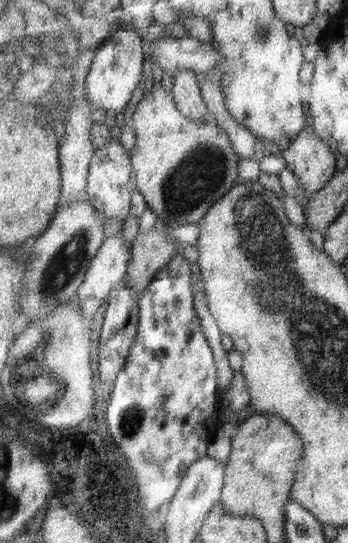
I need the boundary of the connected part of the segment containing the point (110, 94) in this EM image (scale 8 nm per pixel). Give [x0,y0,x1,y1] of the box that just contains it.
[87,26,148,114]

